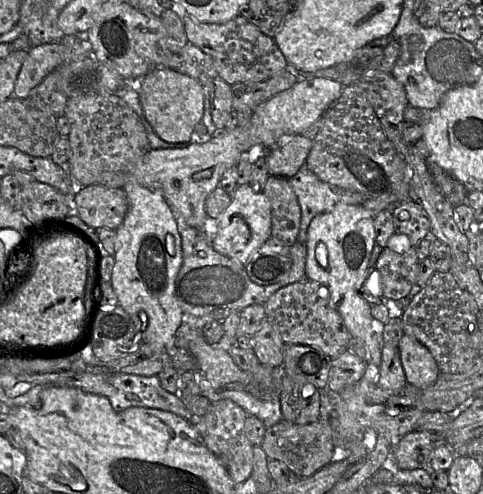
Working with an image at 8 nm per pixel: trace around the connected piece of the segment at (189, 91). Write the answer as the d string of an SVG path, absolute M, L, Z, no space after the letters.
M157 67L138 81L138 91L145 118L157 136L168 143L188 143L195 126L203 117L202 84L171 68Z

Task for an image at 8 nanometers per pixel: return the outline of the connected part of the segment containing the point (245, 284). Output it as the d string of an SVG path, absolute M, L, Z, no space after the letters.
M177 218L181 235L182 265L175 280L176 299L183 313L202 317L218 309L241 312L253 304L264 305L277 290L298 281L306 281L307 248L304 243L290 246L292 266L289 274L271 285L258 285L248 277L245 265L218 253L212 246L210 234L204 234L187 225L183 218Z

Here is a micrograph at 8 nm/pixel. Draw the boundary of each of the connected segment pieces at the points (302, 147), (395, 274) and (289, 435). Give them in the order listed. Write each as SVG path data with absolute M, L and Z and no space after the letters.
M283 135L268 148L266 166L269 176L291 178L305 164L312 140L300 135Z
M415 246L404 252L383 248L376 263L382 278L382 298L394 301L406 298L417 284L419 262Z
M282 419L266 429L261 447L269 460L283 462L301 478L309 477L332 461L336 447L335 431L329 420L319 419L313 423L299 425Z

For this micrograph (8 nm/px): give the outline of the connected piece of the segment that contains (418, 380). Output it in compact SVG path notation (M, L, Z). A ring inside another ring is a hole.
M404 334L398 349L407 383L417 388L433 384L441 374L431 352L416 338Z

